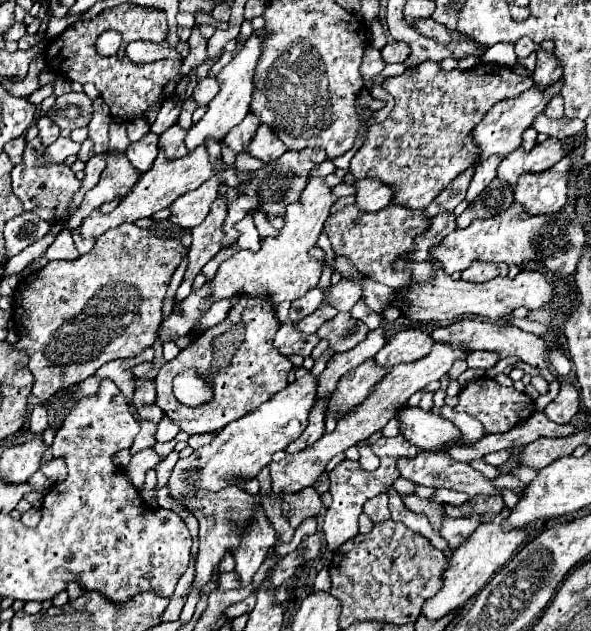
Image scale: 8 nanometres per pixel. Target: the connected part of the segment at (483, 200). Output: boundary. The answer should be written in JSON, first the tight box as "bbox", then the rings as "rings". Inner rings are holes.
{"bbox":[457,178,513,228],"rings":[[[497,178],[477,196],[473,204],[467,206],[467,210],[457,218],[457,228],[467,228],[473,220],[493,218],[495,214],[501,214],[513,204],[513,186],[507,182],[499,182]]]}

